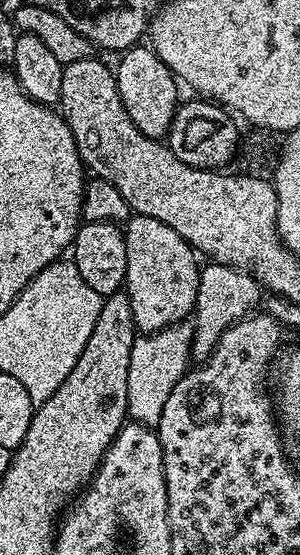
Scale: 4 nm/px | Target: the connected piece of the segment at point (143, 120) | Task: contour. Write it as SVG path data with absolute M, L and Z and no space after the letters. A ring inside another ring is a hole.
M147 46L128 48L118 60L119 68L114 69L117 90L133 126L137 126L137 130L141 130L141 134L149 138L163 140L171 129L175 110L181 103L177 77L173 75L169 66L165 66L165 62L161 62L157 53Z

